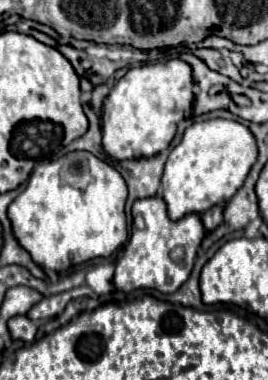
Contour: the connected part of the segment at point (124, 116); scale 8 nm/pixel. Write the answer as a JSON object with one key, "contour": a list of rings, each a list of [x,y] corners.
{"contour":[[[173,59],[167,63],[129,69],[103,103],[103,149],[115,159],[153,157],[171,145],[177,125],[191,111],[191,105],[193,77],[191,67],[185,61]]]}

